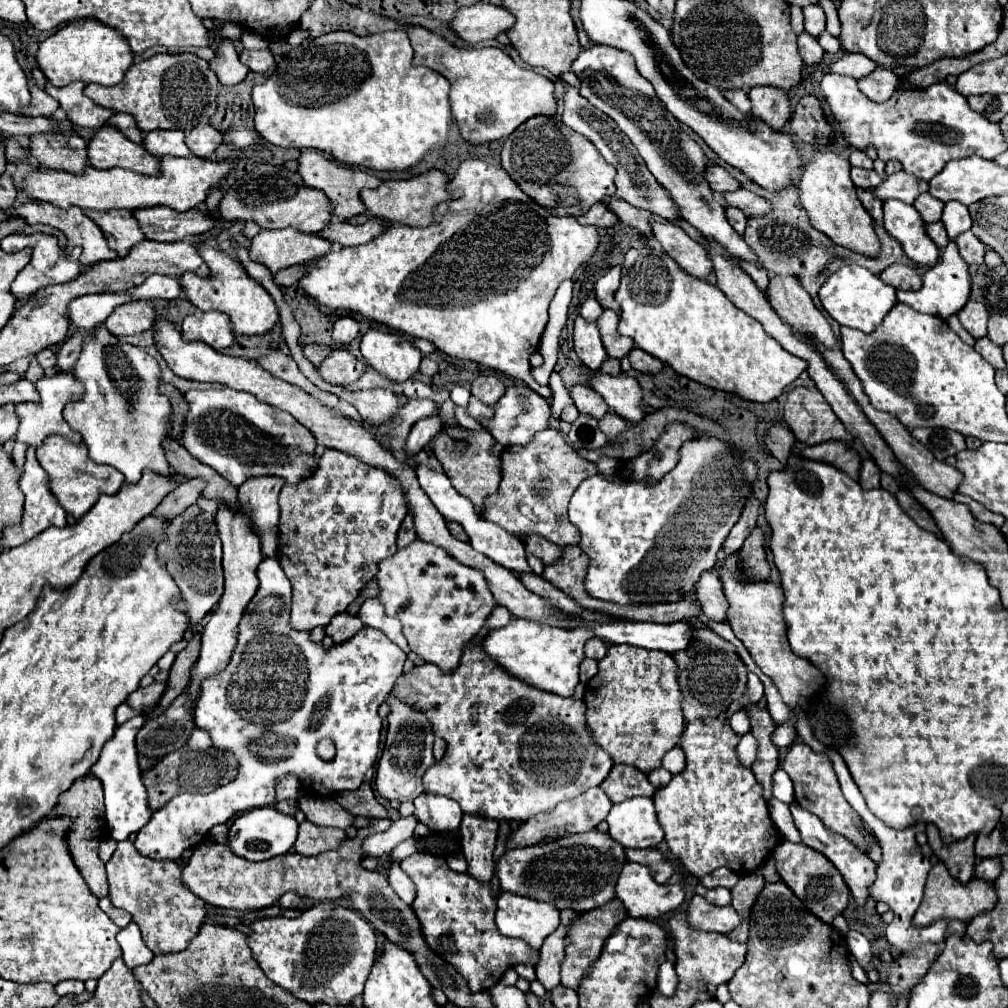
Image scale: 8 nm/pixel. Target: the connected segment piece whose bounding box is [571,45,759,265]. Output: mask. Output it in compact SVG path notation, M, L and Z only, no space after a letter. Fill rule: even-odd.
M593 45L591 49L581 51L571 69L581 81L579 93L593 107L607 113L629 137L647 169L673 195L681 217L705 237L719 241L719 245L723 245L733 257L759 265L755 253L751 253L743 237L739 237L729 225L723 205L715 201L713 191L705 181L705 155L701 147L679 127L681 123L659 101L653 85L637 71L635 59L621 49L609 45Z

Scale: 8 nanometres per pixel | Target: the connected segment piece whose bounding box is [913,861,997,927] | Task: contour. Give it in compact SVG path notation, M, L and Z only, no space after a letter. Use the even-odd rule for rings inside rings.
M939 861L929 871L927 885L925 885L925 897L923 897L921 907L917 909L917 913L913 917L913 925L915 927L925 927L925 925L931 925L937 919L971 921L979 913L983 913L987 909L993 909L995 903L997 903L997 893L995 893L995 885L993 883L987 883L987 881L981 881L979 877L973 877L967 885L963 885L955 877L951 877L947 867Z

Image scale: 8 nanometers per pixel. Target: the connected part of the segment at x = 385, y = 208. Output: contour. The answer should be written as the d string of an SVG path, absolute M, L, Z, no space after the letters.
M431 169L431 171L411 177L411 179L385 181L377 189L363 189L361 199L371 215L381 217L389 223L401 223L401 225L409 225L409 227L427 227L435 221L433 211L439 203L459 199L459 195L461 195L459 191L447 191L447 183L449 183L449 177L443 171Z

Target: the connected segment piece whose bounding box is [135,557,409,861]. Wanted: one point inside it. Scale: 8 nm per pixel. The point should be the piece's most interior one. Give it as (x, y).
(280, 693)

